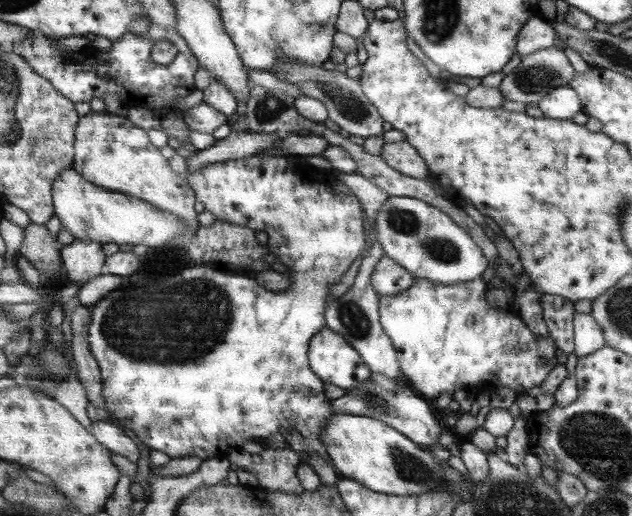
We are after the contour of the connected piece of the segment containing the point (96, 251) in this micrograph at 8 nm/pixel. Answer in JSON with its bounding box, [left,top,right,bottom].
[63,238,107,287]

